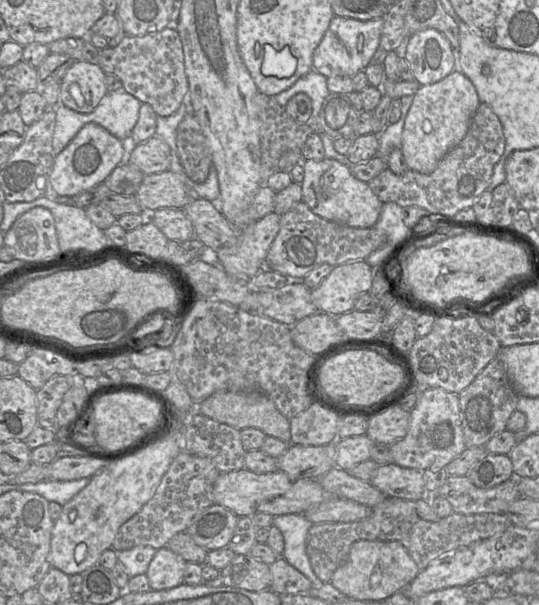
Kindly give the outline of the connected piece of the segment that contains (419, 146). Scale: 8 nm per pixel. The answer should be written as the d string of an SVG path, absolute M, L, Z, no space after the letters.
M454 69L436 83L420 86L413 96L402 132L401 151L408 168L422 174L432 173L441 159L465 137L479 105L480 100L474 85L459 69Z

